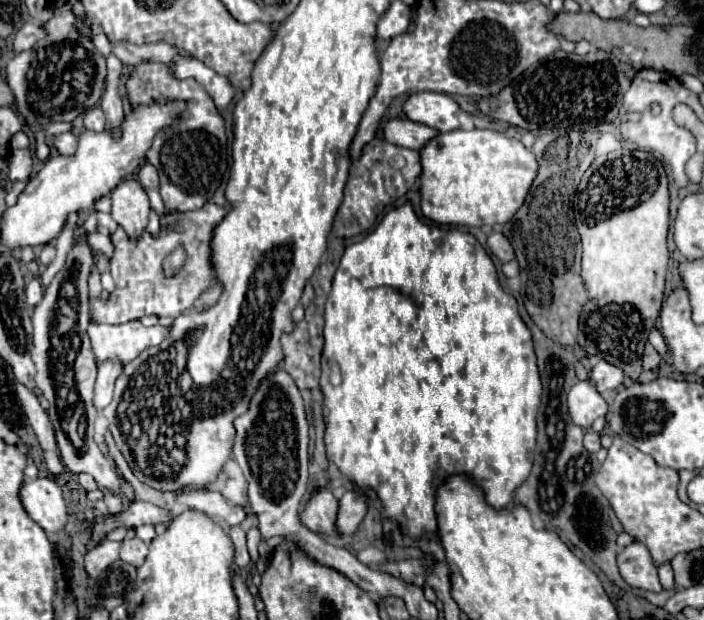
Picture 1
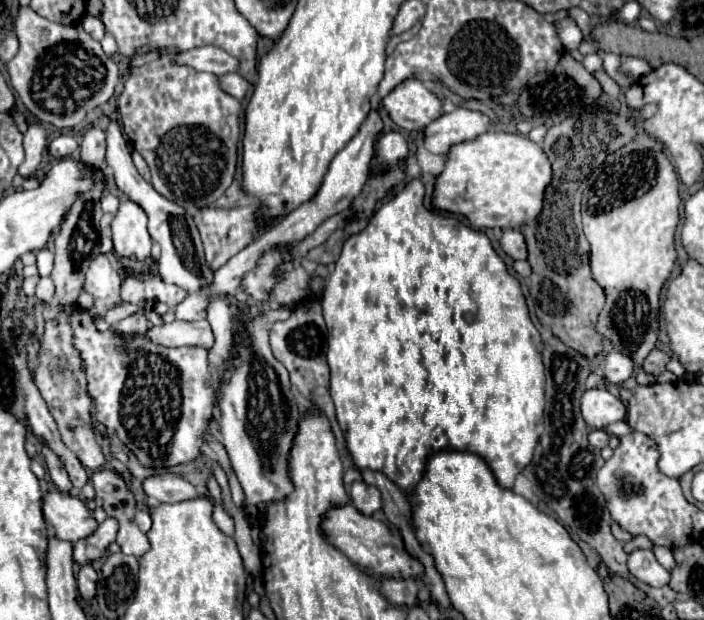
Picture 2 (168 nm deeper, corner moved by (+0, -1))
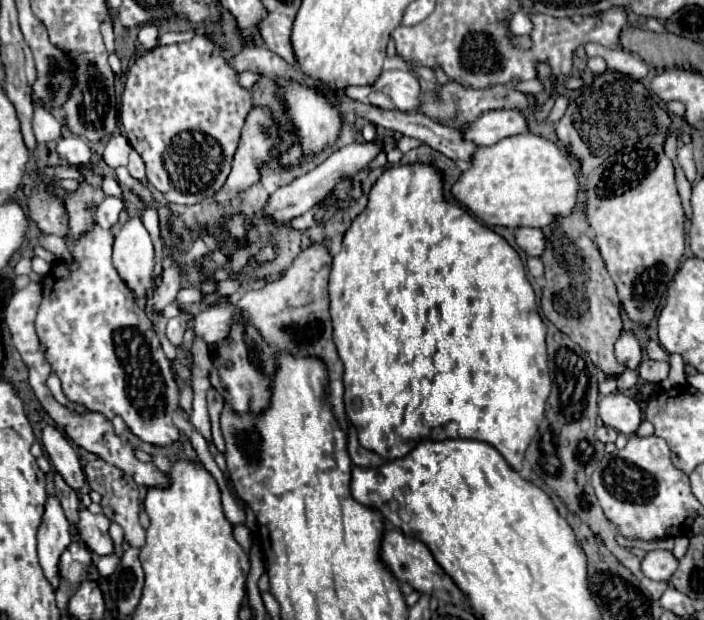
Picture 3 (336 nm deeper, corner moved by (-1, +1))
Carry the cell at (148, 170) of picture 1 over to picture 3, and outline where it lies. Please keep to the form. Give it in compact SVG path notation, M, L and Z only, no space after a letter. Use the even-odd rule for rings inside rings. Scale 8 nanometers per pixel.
M133 150L131 156L129 156L129 164L127 164L127 168L129 168L129 172L131 172L133 178L145 182L145 162L141 160L141 156L139 156L135 150Z

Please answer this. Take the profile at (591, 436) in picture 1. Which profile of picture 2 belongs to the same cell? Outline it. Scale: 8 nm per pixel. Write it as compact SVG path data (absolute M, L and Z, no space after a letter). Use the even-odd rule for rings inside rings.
M592 430L590 436L588 436L588 440L590 440L592 446L596 446L596 448L604 448L604 446L608 446L610 436L608 436L606 430Z

